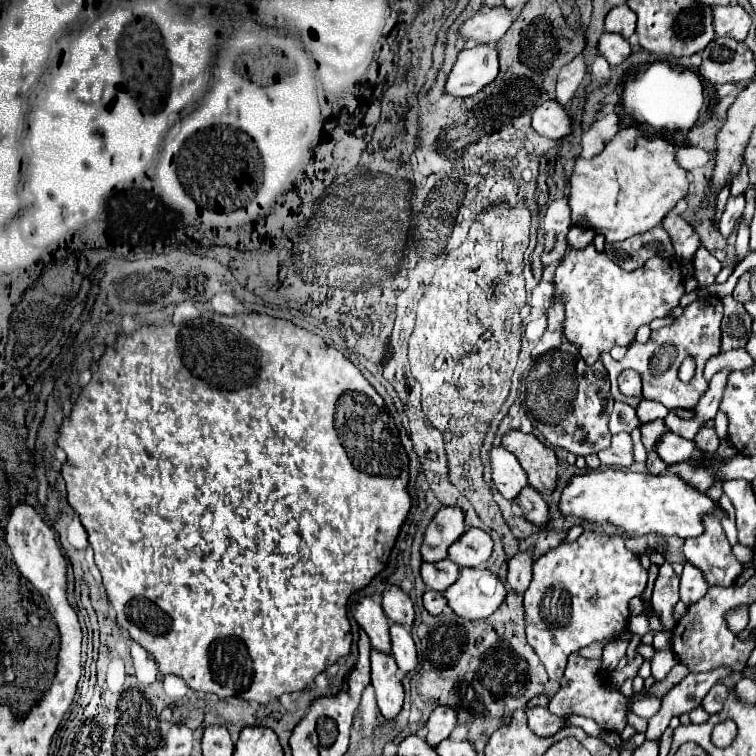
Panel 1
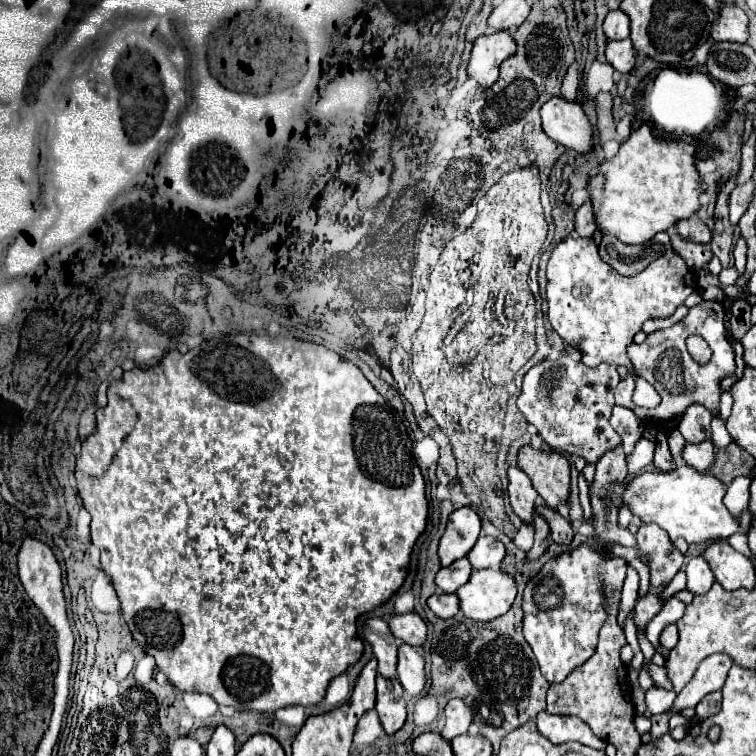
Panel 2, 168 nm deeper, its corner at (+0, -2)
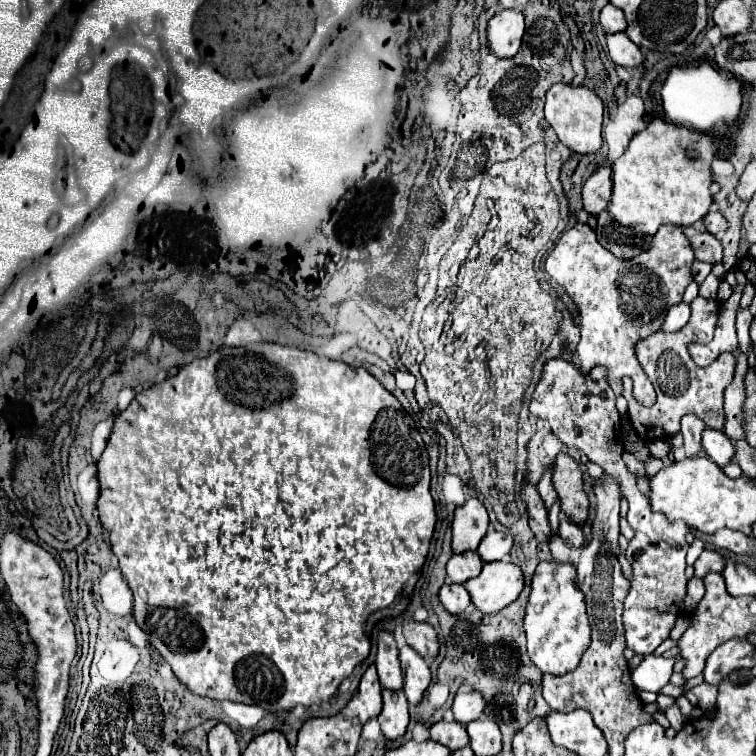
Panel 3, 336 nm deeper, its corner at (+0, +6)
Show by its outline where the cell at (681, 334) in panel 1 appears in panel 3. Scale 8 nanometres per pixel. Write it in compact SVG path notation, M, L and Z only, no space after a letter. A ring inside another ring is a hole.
M695 297L691 303L691 311L693 311L691 319L683 329L679 329L675 333L659 331L659 333L651 335L649 339L645 339L637 345L637 359L639 359L643 371L647 371L647 375L651 377L655 391L657 391L655 405L645 407L633 399L633 393L631 393L633 383L631 381L623 383L623 397L627 399L628 403L627 414L628 417L631 417L633 429L639 431L641 437L643 437L643 427L645 427L647 439L671 437L679 431L681 417L689 415L689 413L703 419L703 423L709 429L721 429L723 431L723 425L725 425L723 391L733 379L735 359L731 353L721 353L707 367L699 367L693 363L693 359L689 357L689 345L713 339L713 331L715 331L717 317L719 317L719 303L713 299Z

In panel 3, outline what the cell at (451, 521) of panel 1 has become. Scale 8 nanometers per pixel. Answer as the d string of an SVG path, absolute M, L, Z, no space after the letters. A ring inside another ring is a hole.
M469 499L455 509L453 519L453 553L477 551L489 527L489 515L479 499Z

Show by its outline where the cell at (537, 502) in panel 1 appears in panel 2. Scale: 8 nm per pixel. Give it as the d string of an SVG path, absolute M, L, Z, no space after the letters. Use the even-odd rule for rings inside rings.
M545 505L535 507L535 513L541 515L541 517L549 523L549 527L551 527L551 539L553 539L555 543L559 543L559 545L569 545L569 543L571 543L571 539L573 539L573 529L571 529L569 521L567 521L563 515L559 515L555 509L545 507Z

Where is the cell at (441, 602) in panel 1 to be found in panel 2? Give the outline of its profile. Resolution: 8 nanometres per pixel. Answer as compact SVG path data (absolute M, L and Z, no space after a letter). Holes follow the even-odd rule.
M431 595L429 599L427 599L427 605L429 605L429 609L437 615L437 617L445 617L445 619L449 619L449 617L453 617L457 611L459 611L459 599L457 599L457 595Z

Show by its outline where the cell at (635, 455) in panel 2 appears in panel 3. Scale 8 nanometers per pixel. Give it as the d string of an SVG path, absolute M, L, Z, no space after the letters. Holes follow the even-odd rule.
M623 453L623 461L625 461L625 465L629 467L631 473L635 473L637 477L645 477L645 463L637 461L631 453Z

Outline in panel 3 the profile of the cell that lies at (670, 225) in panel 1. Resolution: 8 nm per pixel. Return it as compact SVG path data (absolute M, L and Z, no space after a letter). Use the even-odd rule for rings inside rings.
M719 211L707 213L705 219L703 219L703 223L705 223L705 229L709 233L713 233L713 235L721 235L721 233L727 231L727 219Z

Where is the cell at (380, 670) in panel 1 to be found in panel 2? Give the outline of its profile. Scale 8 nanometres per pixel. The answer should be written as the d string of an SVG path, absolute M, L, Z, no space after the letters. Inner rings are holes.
M377 675L377 705L381 725L387 735L399 731L405 723L405 697L399 679L385 679Z

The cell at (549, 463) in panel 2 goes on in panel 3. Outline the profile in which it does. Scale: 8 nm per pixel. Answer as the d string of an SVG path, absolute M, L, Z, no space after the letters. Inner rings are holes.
M565 453L553 463L553 485L561 499L561 511L575 523L583 525L589 519L589 497L583 491L583 471L577 461Z

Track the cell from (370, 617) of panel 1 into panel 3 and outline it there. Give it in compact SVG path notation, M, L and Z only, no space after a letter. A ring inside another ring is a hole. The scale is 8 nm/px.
M387 631L379 633L375 667L377 667L379 681L385 689L391 689L391 691L403 689L403 675L401 675L399 657L397 657L397 645L395 645L393 635Z

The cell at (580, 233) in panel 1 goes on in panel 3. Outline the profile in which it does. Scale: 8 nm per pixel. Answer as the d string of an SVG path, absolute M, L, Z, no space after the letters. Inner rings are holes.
M607 161L603 167L599 167L585 183L583 187L583 207L587 213L599 215L599 211L603 211L609 205L611 199L611 189L613 189L613 181L611 181L613 169L611 169L611 161Z

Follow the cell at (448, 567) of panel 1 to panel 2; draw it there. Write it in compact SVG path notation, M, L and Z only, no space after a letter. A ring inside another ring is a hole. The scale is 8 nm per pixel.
M457 559L457 563L451 563L449 567L439 569L439 573L435 577L435 585L443 593L455 593L461 585L467 583L471 571L473 569L471 569L467 559Z

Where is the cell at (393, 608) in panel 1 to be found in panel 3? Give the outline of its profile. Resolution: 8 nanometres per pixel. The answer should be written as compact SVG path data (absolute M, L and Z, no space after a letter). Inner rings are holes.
M403 623L403 635L409 647L413 647L421 657L431 661L439 653L439 637L429 623Z

